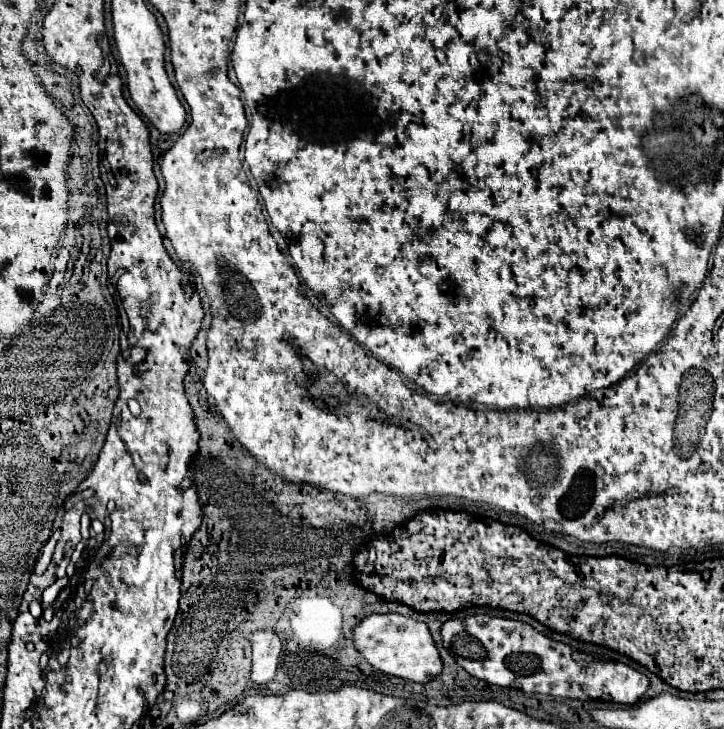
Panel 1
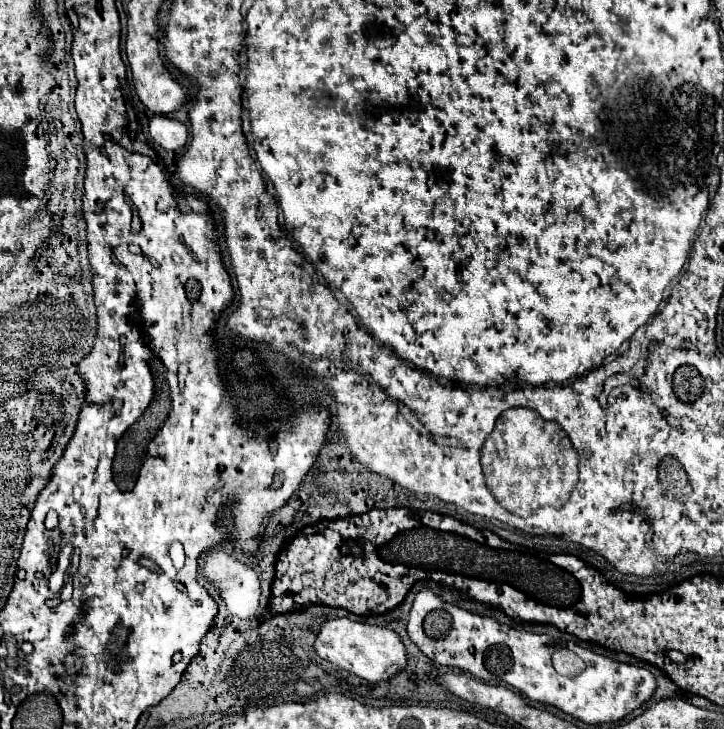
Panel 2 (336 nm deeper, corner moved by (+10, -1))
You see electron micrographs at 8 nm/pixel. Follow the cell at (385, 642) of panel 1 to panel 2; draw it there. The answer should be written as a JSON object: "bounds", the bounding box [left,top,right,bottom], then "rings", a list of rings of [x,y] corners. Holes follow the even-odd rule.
{"bounds":[313,617,407,683],"rings":[[[347,617],[331,619],[331,621],[323,623],[313,647],[321,659],[325,659],[369,683],[379,683],[379,681],[391,679],[407,663],[405,647],[395,631],[391,631],[387,627],[379,627],[379,625],[359,623],[359,621],[353,621]]]}

